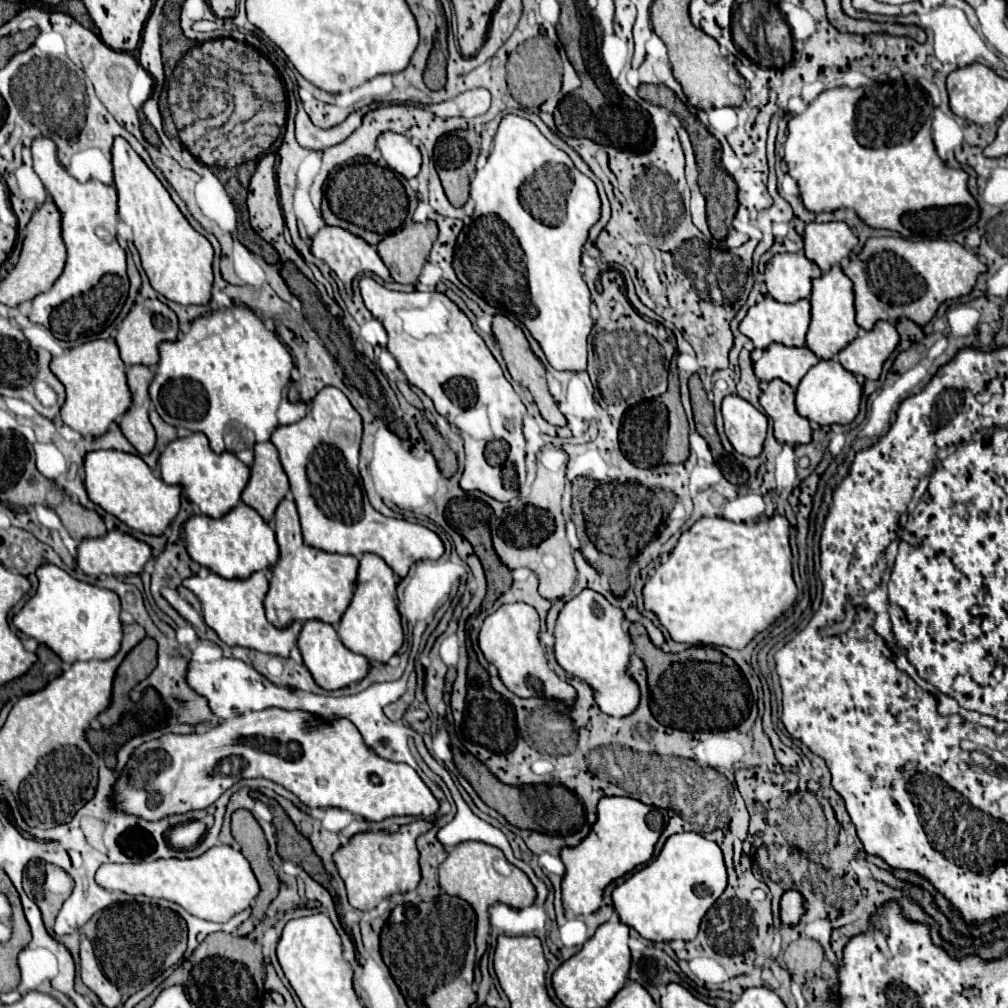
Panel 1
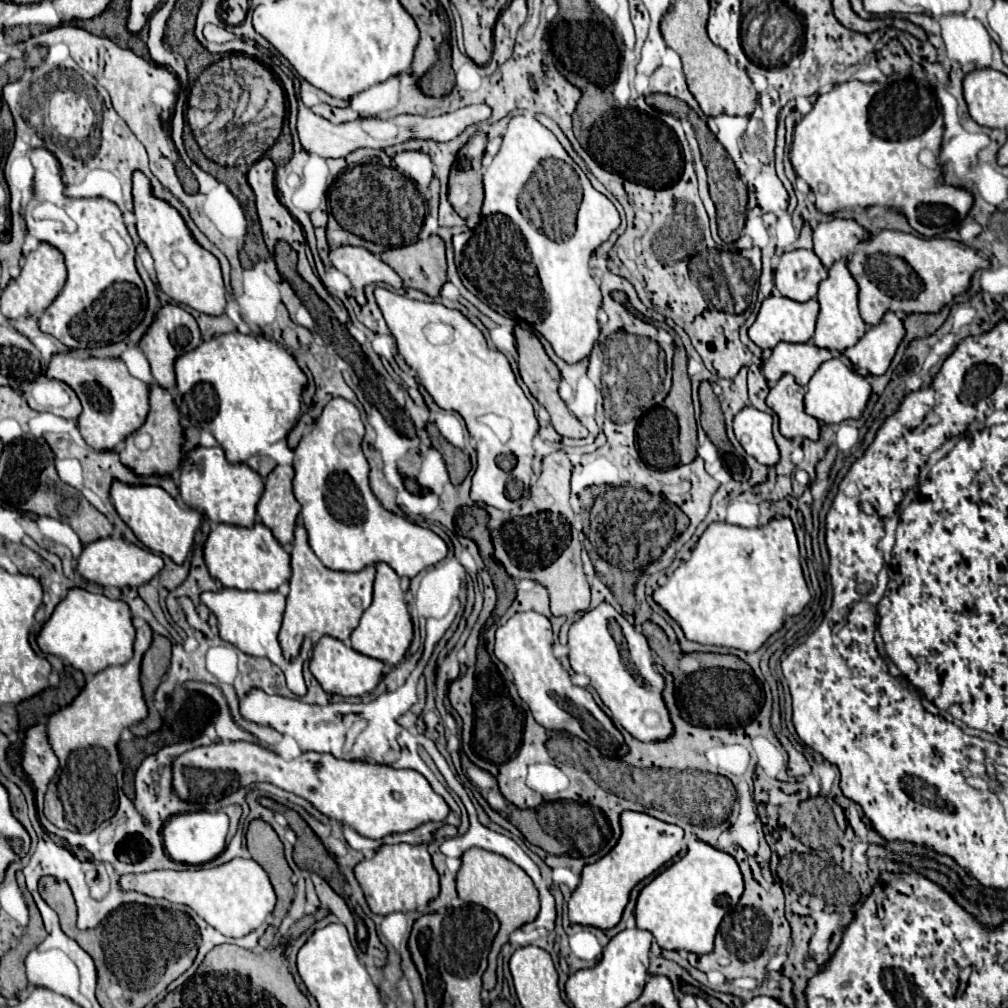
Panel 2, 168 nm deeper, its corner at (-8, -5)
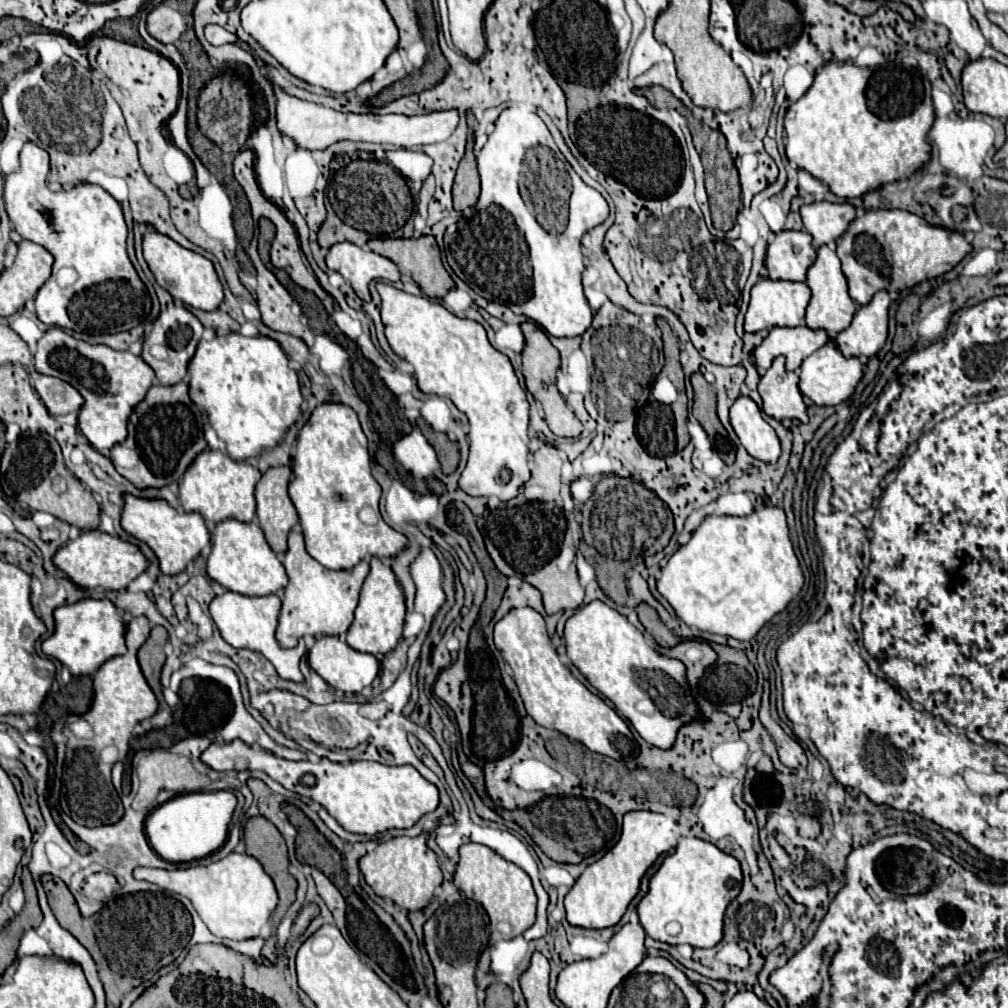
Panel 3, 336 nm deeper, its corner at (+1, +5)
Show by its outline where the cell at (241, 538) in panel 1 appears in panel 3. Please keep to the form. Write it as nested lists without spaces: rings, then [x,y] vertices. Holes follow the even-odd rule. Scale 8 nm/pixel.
[[[225,520],[217,524],[211,534],[211,554],[207,558],[207,576],[221,584],[229,592],[243,596],[269,596],[277,594],[287,586],[287,574],[279,556],[265,542],[263,530],[255,522],[237,522]]]

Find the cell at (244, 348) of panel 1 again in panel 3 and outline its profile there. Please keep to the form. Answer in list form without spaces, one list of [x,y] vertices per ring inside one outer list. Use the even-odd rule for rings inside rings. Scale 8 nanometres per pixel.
[[[233,332],[227,336],[215,336],[213,340],[201,340],[189,364],[189,376],[191,400],[209,412],[211,426],[215,428],[217,436],[227,442],[229,456],[237,462],[259,458],[265,450],[275,448],[301,416],[303,396],[297,372],[289,366],[289,358],[281,350],[281,346],[267,336],[245,338]]]

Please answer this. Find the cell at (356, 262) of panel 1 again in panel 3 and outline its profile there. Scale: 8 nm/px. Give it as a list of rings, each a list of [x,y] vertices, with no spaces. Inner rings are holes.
[[[339,242],[331,246],[327,254],[327,266],[339,272],[365,302],[371,300],[369,284],[373,280],[399,280],[399,270],[389,258],[383,258],[371,250],[363,250],[351,242]]]

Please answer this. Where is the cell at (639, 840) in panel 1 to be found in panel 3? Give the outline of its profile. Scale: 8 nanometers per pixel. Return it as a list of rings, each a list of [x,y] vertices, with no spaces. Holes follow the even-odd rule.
[[[629,812],[623,818],[621,840],[595,864],[577,878],[575,886],[565,896],[567,922],[571,926],[601,930],[619,924],[629,902],[637,896],[641,878],[655,864],[655,860],[677,846],[677,826],[665,814],[655,812]]]

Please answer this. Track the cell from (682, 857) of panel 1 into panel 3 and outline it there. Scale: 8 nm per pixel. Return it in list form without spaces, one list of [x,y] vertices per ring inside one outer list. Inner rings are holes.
[[[681,838],[657,874],[651,878],[649,894],[637,906],[641,926],[659,942],[691,944],[693,948],[713,948],[723,940],[723,918],[727,906],[741,890],[739,862],[715,844],[699,838]]]

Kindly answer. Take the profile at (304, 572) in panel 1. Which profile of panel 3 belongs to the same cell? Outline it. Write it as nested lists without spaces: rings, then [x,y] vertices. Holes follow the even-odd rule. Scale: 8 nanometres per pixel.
[[[293,530],[289,534],[289,550],[283,556],[283,566],[287,570],[289,584],[285,586],[283,608],[277,626],[279,644],[283,648],[295,648],[299,638],[303,638],[305,634],[343,638],[353,622],[353,612],[357,608],[361,584],[369,574],[369,562],[361,560],[351,570],[329,570],[307,554],[303,534]]]

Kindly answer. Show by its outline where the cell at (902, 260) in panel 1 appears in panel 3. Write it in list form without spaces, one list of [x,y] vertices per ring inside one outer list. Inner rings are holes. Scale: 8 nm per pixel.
[[[879,208],[867,210],[863,216],[855,218],[855,222],[851,222],[847,232],[837,240],[837,256],[843,264],[843,274],[849,282],[849,296],[861,306],[865,306],[873,298],[873,294],[883,288],[887,292],[901,292],[923,280],[941,276],[949,272],[955,264],[959,264],[969,252],[971,244],[965,240],[961,232],[933,226],[907,210],[879,210]]]

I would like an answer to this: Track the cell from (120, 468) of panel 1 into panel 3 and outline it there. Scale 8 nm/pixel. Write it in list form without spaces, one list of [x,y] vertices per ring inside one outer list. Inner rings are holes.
[[[131,494],[125,496],[125,508],[121,514],[121,528],[135,536],[137,540],[145,542],[157,556],[159,568],[167,576],[175,576],[187,568],[189,562],[193,562],[203,548],[211,544],[211,534],[205,526],[205,520],[197,512],[185,512],[179,514],[175,508],[171,508],[165,500],[145,500],[135,498]]]

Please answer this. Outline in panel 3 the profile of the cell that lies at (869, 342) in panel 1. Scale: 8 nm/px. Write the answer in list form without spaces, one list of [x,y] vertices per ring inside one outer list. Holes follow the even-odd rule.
[[[885,290],[877,292],[867,306],[861,306],[853,322],[837,334],[843,356],[875,356],[887,340],[887,314],[891,298]]]

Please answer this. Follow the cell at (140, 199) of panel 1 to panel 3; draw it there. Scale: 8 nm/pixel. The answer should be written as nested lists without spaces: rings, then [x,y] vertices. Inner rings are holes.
[[[149,226],[143,234],[143,258],[149,266],[149,270],[153,272],[157,284],[161,288],[165,288],[173,298],[185,302],[187,306],[199,308],[199,310],[215,310],[223,302],[223,286],[217,278],[213,264],[207,258],[203,258],[201,254],[185,250],[183,246],[179,246],[171,238],[155,232]]]

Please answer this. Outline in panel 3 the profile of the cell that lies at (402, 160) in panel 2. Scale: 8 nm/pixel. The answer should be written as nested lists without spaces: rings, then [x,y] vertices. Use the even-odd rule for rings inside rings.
[[[393,150],[387,152],[387,160],[411,182],[423,182],[431,174],[433,160],[423,152],[413,150]]]

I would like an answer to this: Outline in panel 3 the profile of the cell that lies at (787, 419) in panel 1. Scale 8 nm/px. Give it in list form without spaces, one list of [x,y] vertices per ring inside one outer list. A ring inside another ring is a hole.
[[[779,356],[759,382],[759,394],[763,398],[763,410],[777,420],[797,418],[807,422],[807,406],[798,388],[799,377],[785,370],[785,358]]]

